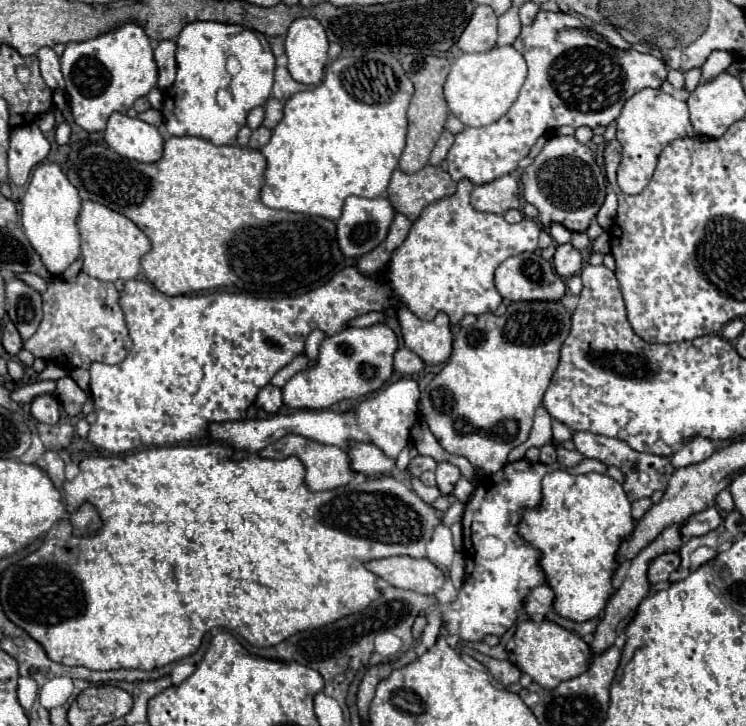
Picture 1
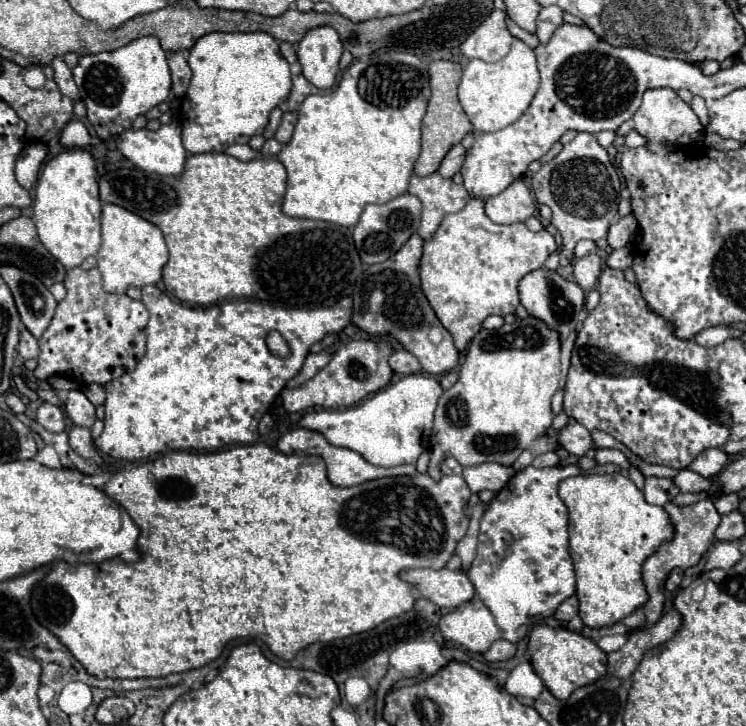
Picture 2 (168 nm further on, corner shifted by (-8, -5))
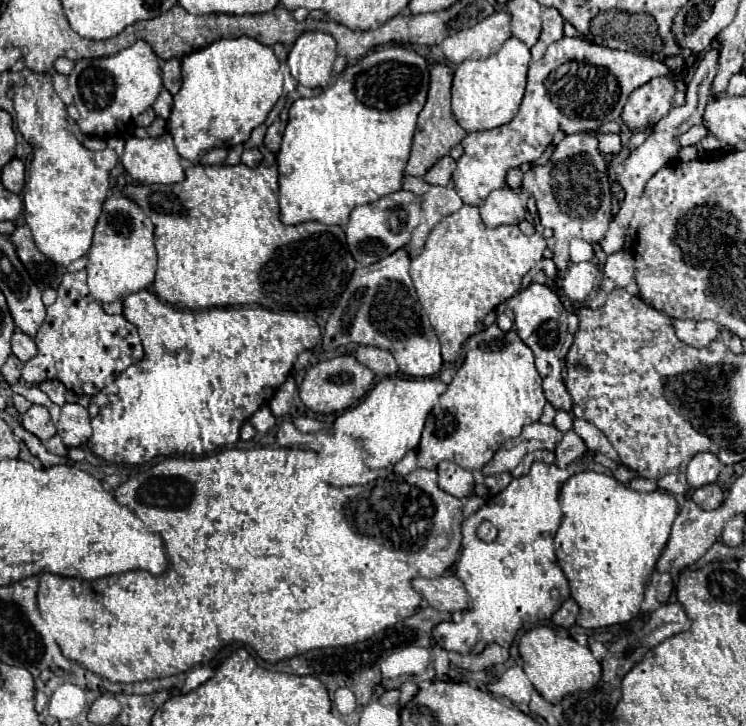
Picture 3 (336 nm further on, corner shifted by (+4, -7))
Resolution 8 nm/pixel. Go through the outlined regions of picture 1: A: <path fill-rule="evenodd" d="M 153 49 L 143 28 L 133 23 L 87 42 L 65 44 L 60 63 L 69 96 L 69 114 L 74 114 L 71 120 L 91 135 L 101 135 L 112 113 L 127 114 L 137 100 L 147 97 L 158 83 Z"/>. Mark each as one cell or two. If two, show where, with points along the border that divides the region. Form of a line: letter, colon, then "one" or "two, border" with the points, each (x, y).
A: one

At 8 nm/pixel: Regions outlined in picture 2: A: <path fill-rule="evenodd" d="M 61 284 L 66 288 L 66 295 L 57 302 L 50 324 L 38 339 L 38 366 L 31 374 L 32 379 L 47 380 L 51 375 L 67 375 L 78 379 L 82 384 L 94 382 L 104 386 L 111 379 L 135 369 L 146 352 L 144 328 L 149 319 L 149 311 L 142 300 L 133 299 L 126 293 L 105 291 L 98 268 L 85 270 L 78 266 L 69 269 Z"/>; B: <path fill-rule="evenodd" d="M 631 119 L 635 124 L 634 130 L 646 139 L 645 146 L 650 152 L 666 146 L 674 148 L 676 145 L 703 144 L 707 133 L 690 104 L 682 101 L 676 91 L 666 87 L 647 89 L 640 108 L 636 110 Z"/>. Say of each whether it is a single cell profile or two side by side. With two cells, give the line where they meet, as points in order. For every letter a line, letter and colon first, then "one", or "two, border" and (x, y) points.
A: one
B: one

